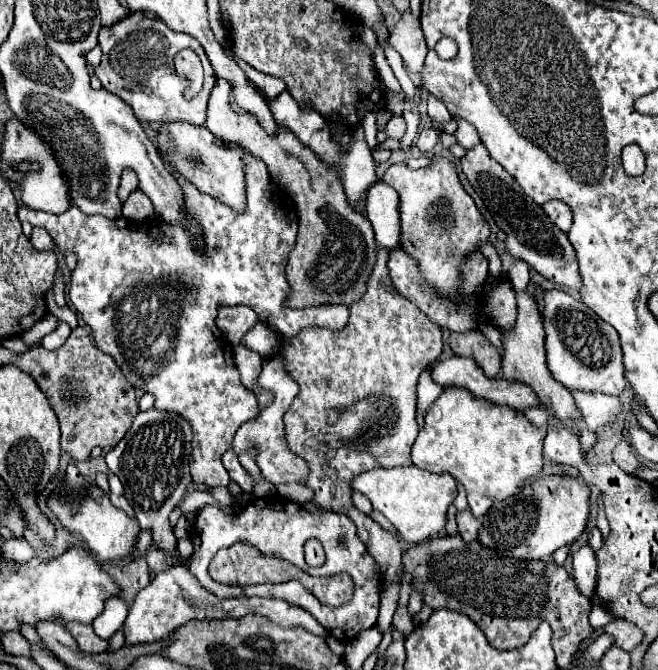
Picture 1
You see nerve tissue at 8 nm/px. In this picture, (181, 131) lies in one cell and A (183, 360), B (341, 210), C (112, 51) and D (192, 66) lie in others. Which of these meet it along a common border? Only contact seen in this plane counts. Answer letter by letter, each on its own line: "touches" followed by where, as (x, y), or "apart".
A: touches (214, 196)
B: touches (225, 139)
C: touches (183, 120)
D: apart

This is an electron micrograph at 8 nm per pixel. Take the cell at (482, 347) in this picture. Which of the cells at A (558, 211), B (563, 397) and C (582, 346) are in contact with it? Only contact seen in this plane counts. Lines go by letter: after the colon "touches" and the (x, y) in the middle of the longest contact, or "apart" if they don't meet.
A: apart
B: touches (500, 364)
C: apart

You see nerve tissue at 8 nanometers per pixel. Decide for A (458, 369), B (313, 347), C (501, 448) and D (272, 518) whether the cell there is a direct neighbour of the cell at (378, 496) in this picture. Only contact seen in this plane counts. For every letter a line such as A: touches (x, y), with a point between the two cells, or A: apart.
A: apart
B: touches (362, 472)
C: touches (436, 471)
D: apart

